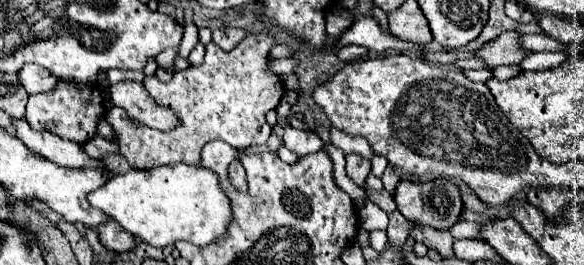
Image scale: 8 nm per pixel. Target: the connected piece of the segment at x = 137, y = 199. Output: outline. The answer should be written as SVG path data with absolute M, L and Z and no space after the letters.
M183 162L113 176L103 188L91 192L87 200L129 230L139 242L151 246L169 246L185 240L203 248L225 236L233 220L231 200L223 192L219 176L209 168Z

